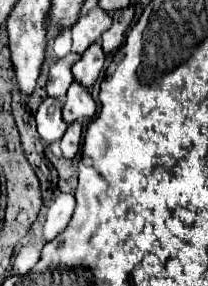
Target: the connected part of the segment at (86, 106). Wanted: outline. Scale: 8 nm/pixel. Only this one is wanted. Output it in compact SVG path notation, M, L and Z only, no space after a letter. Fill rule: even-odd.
M71 84L69 92L65 96L63 104L63 120L67 124L77 122L79 118L93 118L95 116L95 102L87 88L81 88L79 84Z

